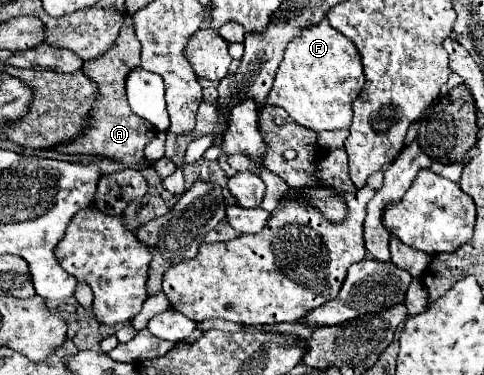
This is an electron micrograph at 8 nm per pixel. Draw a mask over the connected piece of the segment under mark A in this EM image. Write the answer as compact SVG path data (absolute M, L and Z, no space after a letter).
M126 16L124 30L120 30L120 38L118 38L116 46L110 50L110 54L104 54L104 58L96 58L92 62L84 62L84 66L82 66L84 76L88 76L98 86L96 102L88 112L84 132L68 142L60 142L60 144L52 146L52 150L58 150L62 154L74 154L74 156L110 158L110 160L122 162L122 164L144 162L142 150L152 140L152 134L156 132L156 128L152 124L144 122L142 118L138 118L136 114L132 114L132 110L128 110L128 102L126 102L126 94L124 94L124 78L126 78L128 70L132 70L132 66L138 66L138 64L140 64L140 42L132 30L132 18Z

